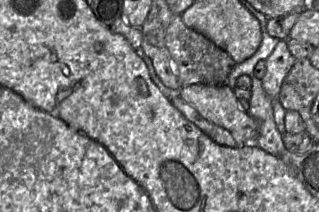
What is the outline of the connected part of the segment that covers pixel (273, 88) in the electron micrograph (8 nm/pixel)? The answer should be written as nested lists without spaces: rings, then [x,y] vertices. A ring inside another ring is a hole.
[[[279,40],[274,51],[266,59],[266,73],[261,79],[265,93],[271,100],[279,98],[285,78],[295,64],[296,59],[290,53],[287,41]]]

